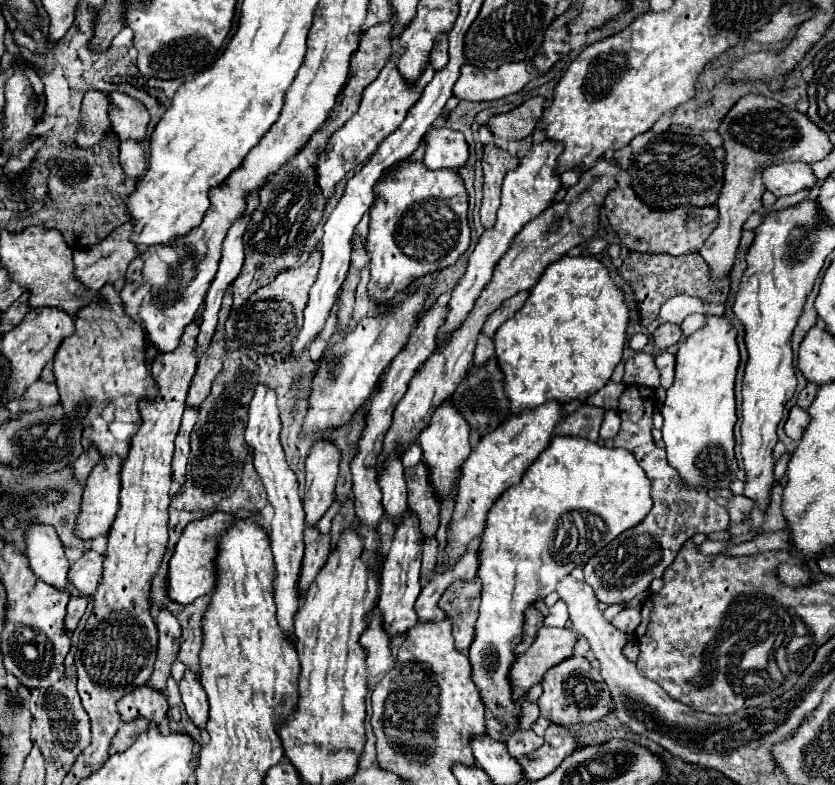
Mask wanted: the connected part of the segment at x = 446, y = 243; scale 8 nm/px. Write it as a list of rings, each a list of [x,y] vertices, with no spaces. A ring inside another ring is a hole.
[[[435,128],[429,130],[425,136],[427,150],[421,162],[401,162],[397,164],[399,170],[395,170],[391,176],[377,182],[375,194],[377,200],[371,206],[371,222],[369,222],[369,234],[367,234],[367,252],[371,258],[371,280],[367,286],[367,294],[377,304],[391,302],[397,292],[403,292],[411,282],[417,278],[423,278],[427,274],[433,274],[441,270],[443,266],[451,266],[457,262],[457,258],[467,250],[469,246],[469,196],[465,192],[461,176],[453,174],[451,170],[459,170],[469,160],[469,144],[465,142],[461,132],[453,132],[449,128]],[[407,254],[429,254],[429,260],[417,260]]]

